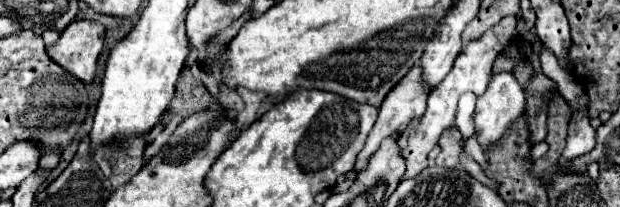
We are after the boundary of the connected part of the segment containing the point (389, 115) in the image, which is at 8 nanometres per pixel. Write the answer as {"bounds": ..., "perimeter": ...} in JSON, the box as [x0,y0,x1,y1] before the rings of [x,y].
{"bounds":[353,66,429,174],"perimeter":[[[413,66],[413,68],[407,72],[407,76],[401,78],[401,82],[385,96],[385,100],[383,100],[383,104],[381,104],[381,108],[379,108],[379,118],[377,118],[373,130],[369,132],[369,138],[367,138],[367,142],[365,142],[365,148],[363,148],[363,150],[359,152],[359,156],[357,156],[357,164],[355,164],[355,168],[353,168],[355,174],[359,174],[361,170],[365,170],[365,166],[369,164],[369,158],[375,154],[375,150],[379,150],[379,146],[381,146],[381,142],[383,142],[385,138],[389,138],[389,136],[399,136],[399,134],[409,126],[411,120],[417,120],[417,118],[421,118],[421,114],[425,114],[427,94],[429,94],[429,90],[427,90],[427,86],[425,86],[423,80],[421,80],[421,68],[419,68],[419,66]]]}

